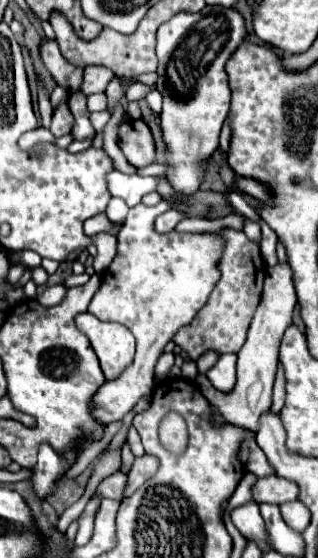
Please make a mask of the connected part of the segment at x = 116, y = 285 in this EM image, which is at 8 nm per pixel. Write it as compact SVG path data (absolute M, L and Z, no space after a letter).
M162 200L152 207L137 204L129 210L127 220L117 234L117 256L107 272L103 272L101 288L93 296L93 308L89 306L89 312L93 310L99 320L123 324L137 340L133 364L117 380L105 382L95 394L95 400L91 400L93 414L95 418L99 416L103 424L121 420L141 396L153 394L153 368L157 358L177 330L187 326L201 306L205 306L221 276L219 260L225 250L225 238L215 232L157 234L154 229L156 217L170 209L171 205Z

